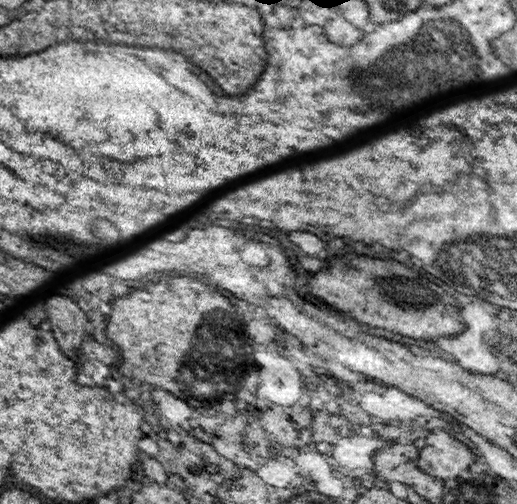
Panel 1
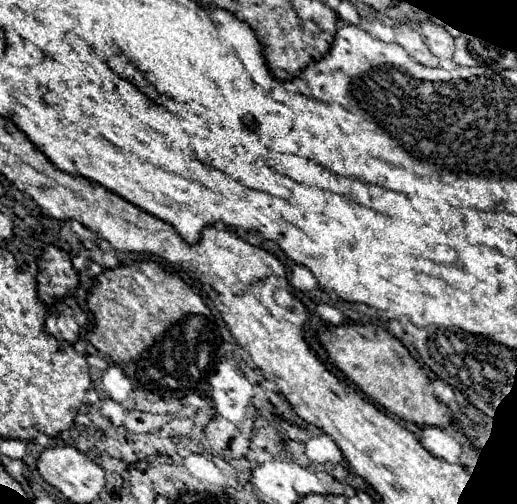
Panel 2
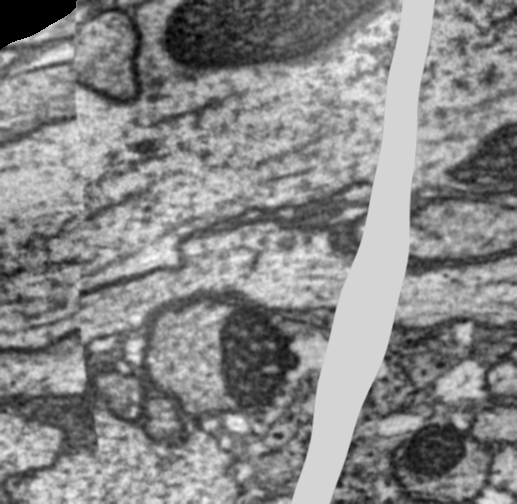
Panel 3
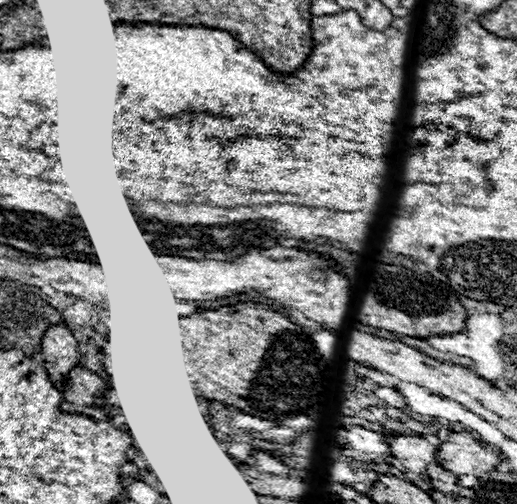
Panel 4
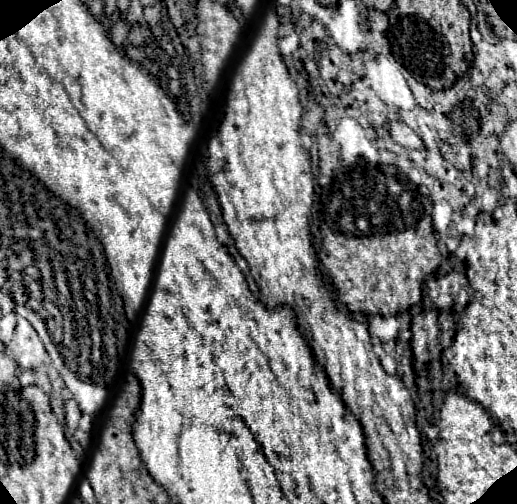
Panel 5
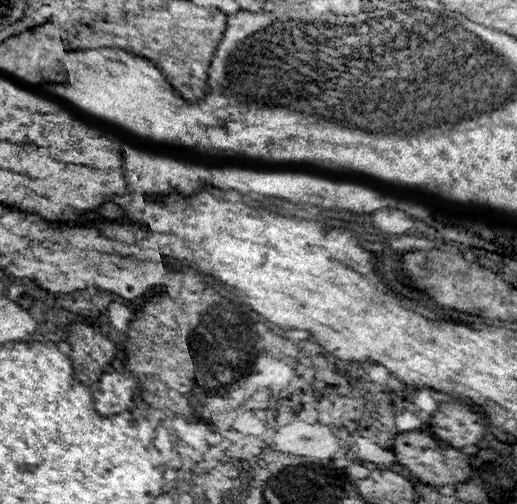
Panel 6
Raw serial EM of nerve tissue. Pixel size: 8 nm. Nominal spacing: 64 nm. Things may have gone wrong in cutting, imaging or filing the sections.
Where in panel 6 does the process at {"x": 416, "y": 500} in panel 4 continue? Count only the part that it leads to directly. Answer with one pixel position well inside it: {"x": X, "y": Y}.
{"x": 391, "y": 493}

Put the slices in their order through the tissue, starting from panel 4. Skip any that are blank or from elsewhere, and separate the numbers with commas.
4, 1, 2, 3, 5, 6

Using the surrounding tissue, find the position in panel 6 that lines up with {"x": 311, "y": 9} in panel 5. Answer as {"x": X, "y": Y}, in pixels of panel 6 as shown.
{"x": 399, "y": 421}

